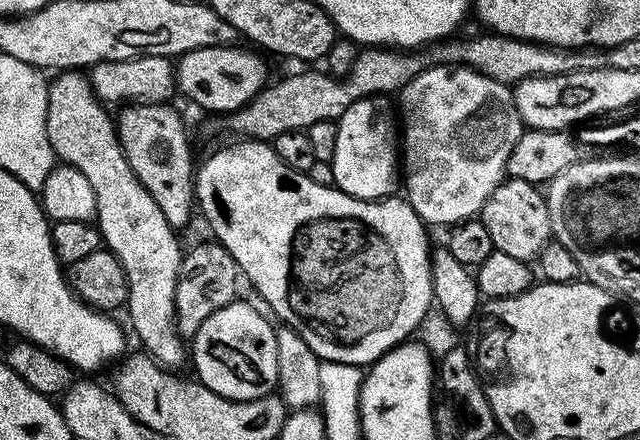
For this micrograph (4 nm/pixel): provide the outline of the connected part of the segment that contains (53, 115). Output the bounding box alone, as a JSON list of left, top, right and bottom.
[46,69,188,369]

